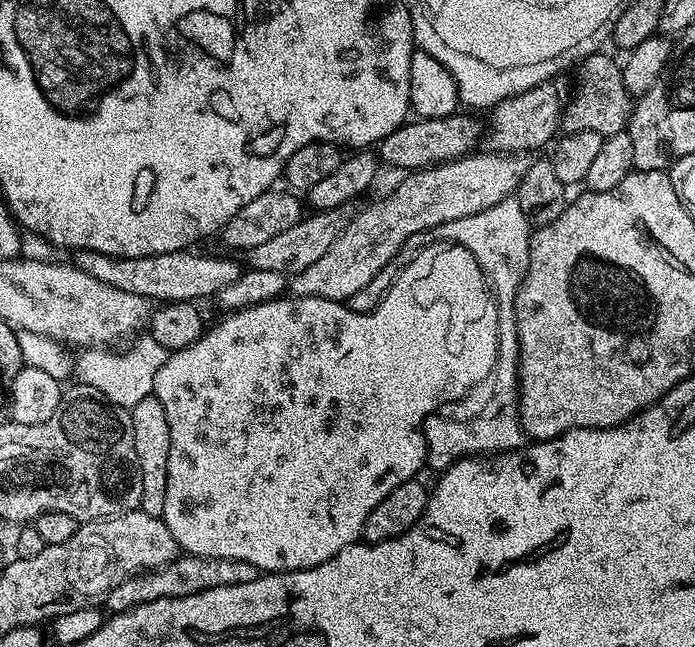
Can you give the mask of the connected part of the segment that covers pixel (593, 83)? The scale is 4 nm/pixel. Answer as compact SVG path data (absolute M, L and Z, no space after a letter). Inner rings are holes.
M596 50L591 54L585 55L582 63L579 65L580 77L577 78L576 84L574 80L574 91L571 93L570 99L564 106L564 119L562 128L565 133L581 132L582 130L590 130L599 136L613 136L619 132L625 131L628 126L628 117L632 115L634 107L634 97L626 90L626 82L620 73L621 65L615 64L608 56L603 56L603 51Z

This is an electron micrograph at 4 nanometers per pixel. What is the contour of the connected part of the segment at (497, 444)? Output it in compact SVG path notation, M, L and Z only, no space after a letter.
M515 198L503 200L498 202L498 206L490 210L482 210L470 218L462 218L458 222L446 222L442 226L431 228L428 232L414 234L414 238L410 238L402 246L402 250L398 250L396 257L369 284L362 290L358 290L358 294L354 294L346 302L348 308L355 312L374 312L380 305L382 297L388 292L388 287L398 278L399 272L419 254L421 248L432 244L433 241L451 242L470 250L484 272L484 278L488 281L500 310L498 354L486 378L482 378L473 388L469 388L459 399L449 403L443 410L431 412L425 418L422 427L428 447L426 464L429 469L449 468L463 456L514 452L524 447L526 443L524 428L520 424L518 326L513 319L512 308L516 305L516 295L530 266L532 234L533 229L528 223L526 214L522 214L522 206L518 206Z

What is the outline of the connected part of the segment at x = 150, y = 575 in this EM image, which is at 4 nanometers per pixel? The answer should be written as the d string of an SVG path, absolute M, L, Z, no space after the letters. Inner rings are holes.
M180 554L166 566L154 568L151 572L139 572L137 576L123 580L121 584L114 586L114 590L108 592L102 604L109 613L115 614L130 610L139 604L154 602L158 598L182 598L198 594L202 590L214 590L218 586L238 586L242 582L254 582L261 574L260 569L250 562L234 558L206 558Z

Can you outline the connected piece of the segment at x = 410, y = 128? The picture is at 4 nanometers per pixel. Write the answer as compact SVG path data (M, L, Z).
M463 114L433 120L416 118L411 122L405 122L401 128L381 140L378 156L387 167L389 164L392 168L404 168L403 170L430 168L434 164L444 163L445 160L456 160L459 156L469 155L479 145L476 144L479 140L481 143L485 132L485 125L483 128L474 117Z

